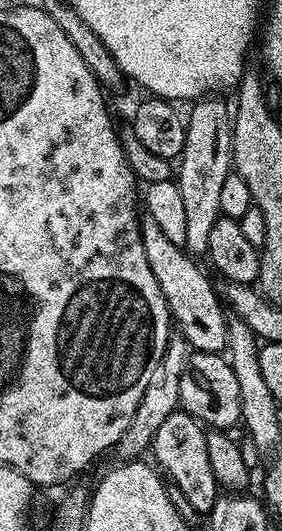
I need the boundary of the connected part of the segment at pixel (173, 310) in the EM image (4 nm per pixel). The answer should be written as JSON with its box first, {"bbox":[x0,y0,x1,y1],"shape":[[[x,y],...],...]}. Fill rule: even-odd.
{"bbox":[141,213,230,352],"shape":[[[147,213],[141,215],[141,236],[143,247],[147,249],[147,265],[151,265],[155,281],[159,281],[159,289],[163,293],[165,304],[169,306],[172,322],[179,335],[193,351],[224,352],[230,326],[227,318],[225,319],[226,308],[219,291],[213,288],[212,281],[201,272],[201,267],[197,264],[200,262],[189,255],[184,247],[176,247],[171,241],[167,241],[167,236],[159,230],[159,224]]]}

